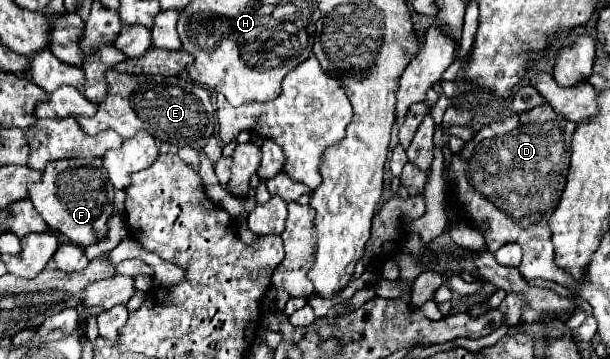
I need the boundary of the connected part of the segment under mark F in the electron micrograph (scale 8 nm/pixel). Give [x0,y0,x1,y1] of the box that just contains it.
[29,158,115,248]

